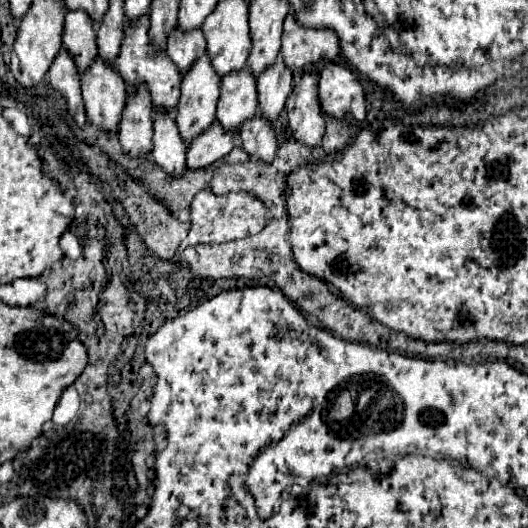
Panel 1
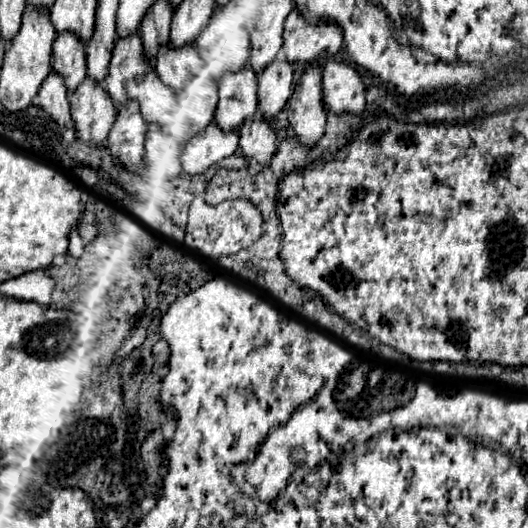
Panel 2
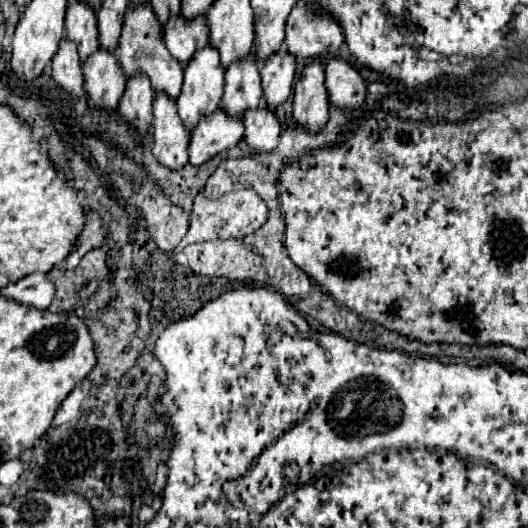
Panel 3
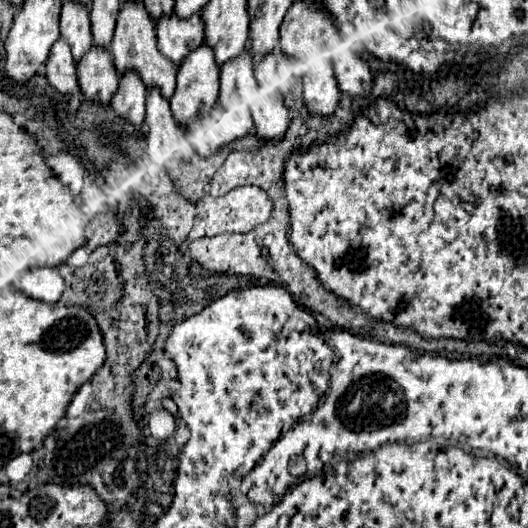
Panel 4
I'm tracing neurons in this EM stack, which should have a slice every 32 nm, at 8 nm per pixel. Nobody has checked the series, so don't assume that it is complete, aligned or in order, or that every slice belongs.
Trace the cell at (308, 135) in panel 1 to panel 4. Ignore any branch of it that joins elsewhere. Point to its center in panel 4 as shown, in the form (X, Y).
(322, 97)

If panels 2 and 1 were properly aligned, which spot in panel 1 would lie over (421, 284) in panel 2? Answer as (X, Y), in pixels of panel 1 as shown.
(426, 273)

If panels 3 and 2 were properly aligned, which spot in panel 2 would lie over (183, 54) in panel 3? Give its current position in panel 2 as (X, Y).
(175, 77)

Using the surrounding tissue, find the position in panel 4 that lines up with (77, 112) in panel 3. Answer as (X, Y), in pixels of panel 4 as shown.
(70, 117)

